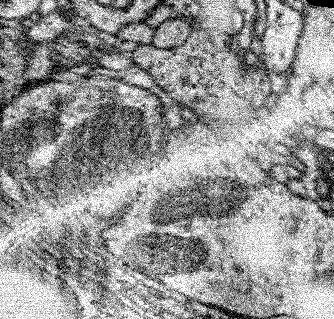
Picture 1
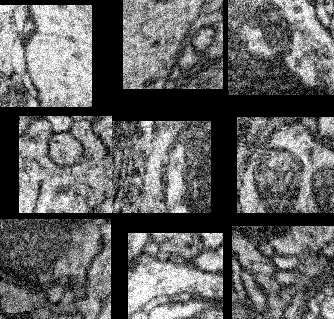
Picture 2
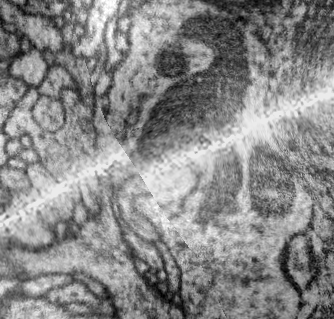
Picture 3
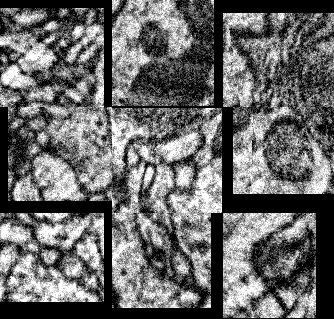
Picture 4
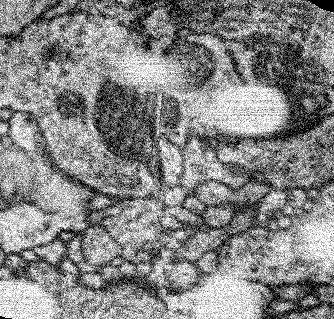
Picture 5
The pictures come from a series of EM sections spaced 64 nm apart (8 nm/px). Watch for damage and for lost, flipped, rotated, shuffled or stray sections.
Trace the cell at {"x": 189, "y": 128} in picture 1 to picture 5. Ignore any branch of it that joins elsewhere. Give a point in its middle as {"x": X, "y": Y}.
{"x": 171, "y": 158}

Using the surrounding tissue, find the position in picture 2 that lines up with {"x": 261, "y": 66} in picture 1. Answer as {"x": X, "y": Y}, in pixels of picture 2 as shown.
{"x": 213, "y": 244}

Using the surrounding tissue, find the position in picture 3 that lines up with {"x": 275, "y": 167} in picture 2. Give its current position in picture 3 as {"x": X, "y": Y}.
{"x": 271, "y": 180}

